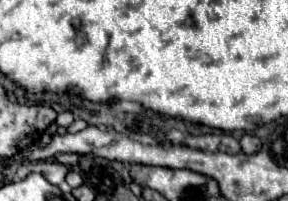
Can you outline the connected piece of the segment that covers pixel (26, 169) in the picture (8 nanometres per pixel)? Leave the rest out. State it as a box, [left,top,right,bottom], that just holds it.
[17,161,69,185]

